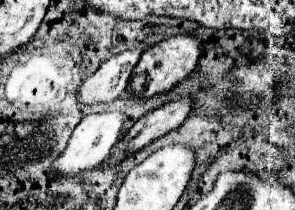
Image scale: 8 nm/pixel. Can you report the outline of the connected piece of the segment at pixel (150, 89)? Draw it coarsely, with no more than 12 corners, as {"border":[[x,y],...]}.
{"border":[[167,37],[141,55],[133,75],[149,83],[137,97],[169,91],[197,67],[203,41]]}

